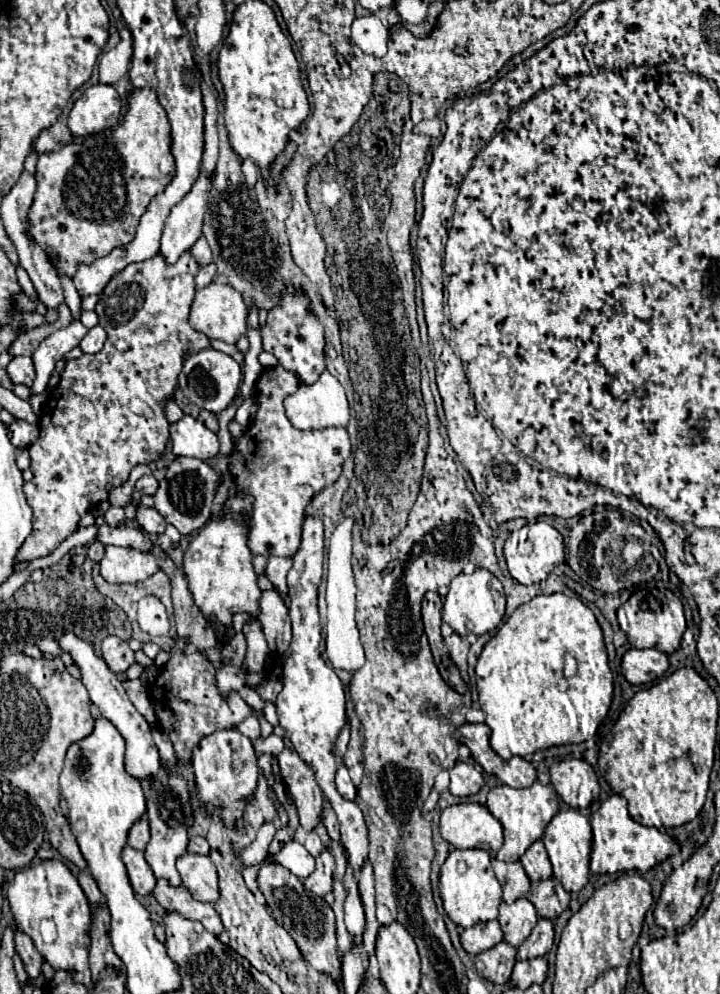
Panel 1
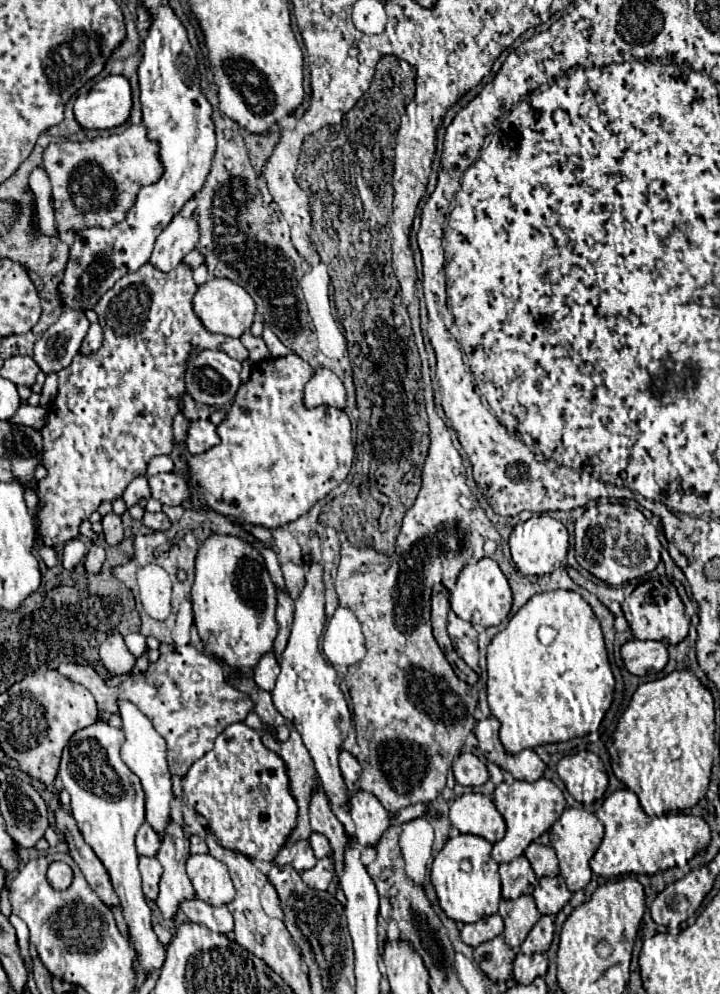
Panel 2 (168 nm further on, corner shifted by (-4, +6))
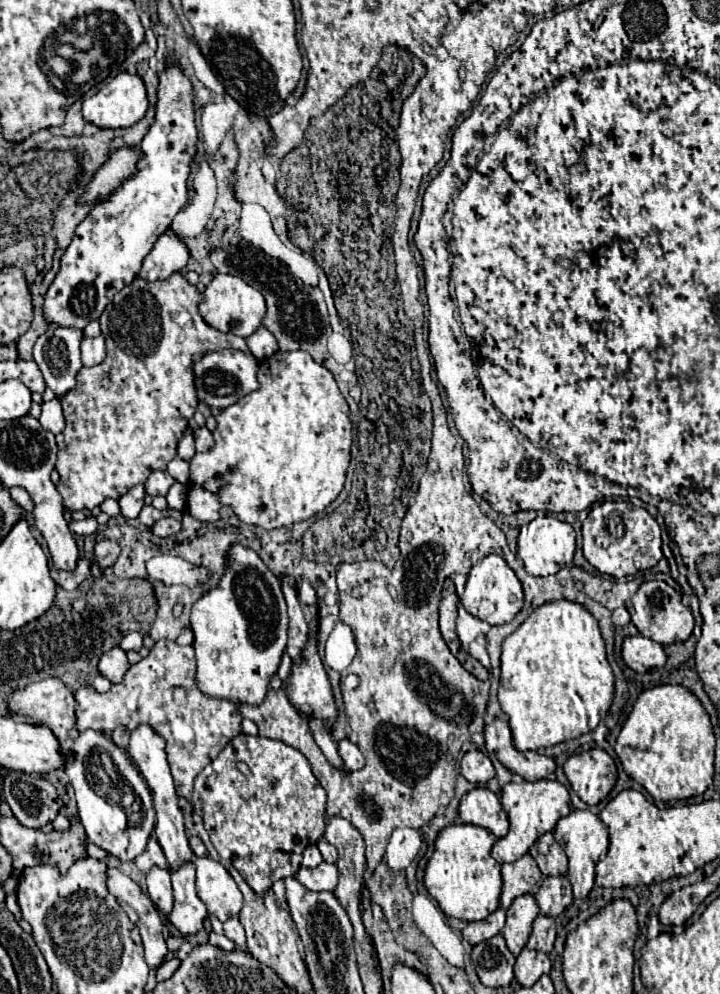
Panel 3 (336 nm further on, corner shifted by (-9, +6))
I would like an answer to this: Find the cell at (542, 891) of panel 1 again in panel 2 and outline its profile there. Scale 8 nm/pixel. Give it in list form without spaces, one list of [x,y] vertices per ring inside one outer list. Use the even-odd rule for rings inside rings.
[[[561,875],[557,877],[543,877],[533,891],[537,909],[541,915],[555,915],[563,909],[563,905],[571,899],[571,891],[565,885]]]

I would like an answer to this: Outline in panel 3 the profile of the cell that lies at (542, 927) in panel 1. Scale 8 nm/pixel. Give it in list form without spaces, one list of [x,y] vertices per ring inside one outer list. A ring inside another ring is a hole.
[[[538,915],[536,921],[534,921],[534,929],[532,929],[526,947],[530,950],[549,954],[554,947],[555,939],[554,919],[546,917],[546,915]]]

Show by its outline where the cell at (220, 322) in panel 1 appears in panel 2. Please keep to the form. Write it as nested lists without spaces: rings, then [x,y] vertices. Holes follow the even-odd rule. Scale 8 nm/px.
[[[209,279],[207,283],[203,283],[193,297],[193,309],[211,333],[221,333],[227,337],[241,337],[243,333],[247,333],[255,317],[253,297],[231,279]]]

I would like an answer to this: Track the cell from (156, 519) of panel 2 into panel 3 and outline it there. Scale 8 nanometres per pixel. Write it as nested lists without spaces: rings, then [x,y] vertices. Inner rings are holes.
[[[162,517],[152,527],[152,533],[156,537],[170,537],[170,535],[174,535],[178,531],[180,531],[180,521],[176,521],[174,517]]]

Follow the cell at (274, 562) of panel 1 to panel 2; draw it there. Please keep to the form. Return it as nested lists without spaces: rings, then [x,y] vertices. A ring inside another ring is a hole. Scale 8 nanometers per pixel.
[[[283,563],[281,565],[283,575],[285,575],[285,583],[287,583],[287,593],[291,595],[291,599],[297,599],[303,585],[305,585],[305,573],[307,573],[307,565],[295,565],[295,563]]]

